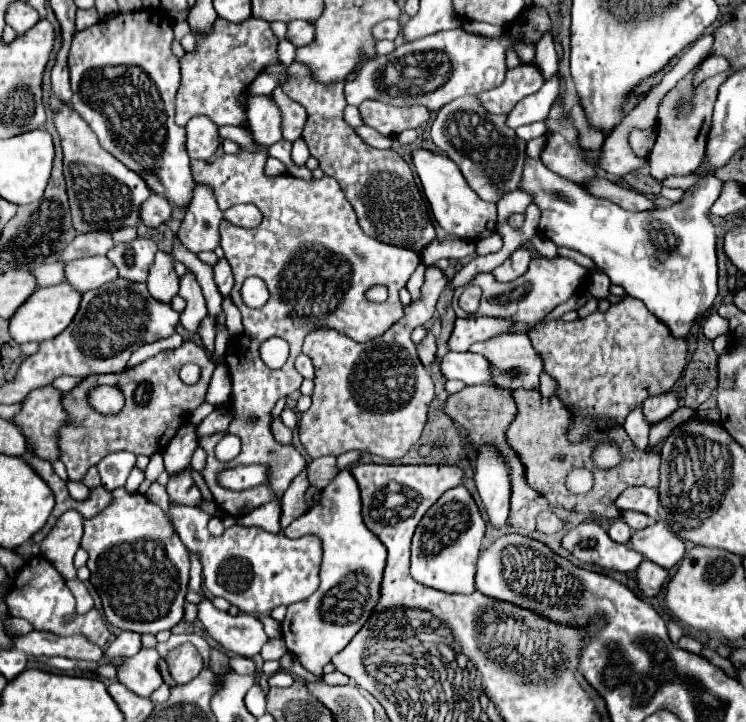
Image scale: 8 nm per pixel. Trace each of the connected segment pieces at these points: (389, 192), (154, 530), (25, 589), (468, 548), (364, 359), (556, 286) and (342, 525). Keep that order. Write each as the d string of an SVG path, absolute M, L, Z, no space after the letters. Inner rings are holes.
M301 62L291 64L287 72L293 78L283 86L283 92L307 110L303 140L307 142L311 156L319 160L319 168L325 172L325 176L335 178L343 188L347 200L357 212L363 232L381 242L413 248L415 252L427 246L435 238L435 228L413 180L413 172L397 152L367 146L343 120L343 108L347 106L343 94L345 80L321 84Z
M125 488L113 490L113 504L85 522L81 548L89 552L87 568L95 576L109 624L137 634L157 634L181 622L189 582L189 550L157 504L137 492L129 494Z
M33 556L31 560L27 560L23 564L23 568L15 576L15 582L13 582L5 602L7 602L11 616L25 618L35 630L53 632L57 636L71 636L77 632L85 632L85 636L89 636L89 640L93 640L95 644L99 644L99 646L107 644L109 632L107 632L107 624L105 624L103 616L97 610L91 610L83 616L73 614L75 598L73 598L71 590L67 588L61 574L55 570L55 566L49 560L45 560L43 556ZM55 594L57 594L57 598L55 598ZM67 614L73 614L73 618L69 622L63 620L63 616L67 616Z
M465 486L447 490L421 518L411 546L411 576L423 586L449 594L471 594L475 590L475 564L481 552L485 520Z
M427 268L425 272L425 284L421 288L421 300L411 302L405 308L405 314L389 332L379 336L377 340L369 340L365 344L353 342L349 336L337 332L335 328L315 328L305 336L303 342L303 354L307 354L315 366L315 378L313 378L313 404L307 412L301 414L299 420L299 436L301 442L311 458L321 456L339 456L349 450L369 452L377 454L387 460L403 458L421 438L421 432L427 422L427 410L435 396L433 392L433 380L429 376L429 370L421 364L417 356L417 348L411 340L413 328L425 324L435 310L437 298L441 296L443 288L447 286L447 276L439 268Z
M533 256L527 272L509 284L497 286L497 280L493 278L491 272L477 274L469 284L477 284L483 288L481 304L477 310L479 316L481 314L483 316L507 316L507 318L513 318L515 322L523 322L531 326L537 320L545 318L553 308L567 302L573 294L577 294L581 286L585 284L585 278L589 278L589 270L569 258L547 260L541 256Z
M341 470L321 492L319 502L293 520L283 532L291 539L303 534L327 538L327 556L323 558L319 574L321 586L307 600L287 606L285 620L281 622L281 632L289 652L297 656L311 674L321 676L323 666L353 640L373 614L381 596L387 548L361 518L359 488L349 470Z

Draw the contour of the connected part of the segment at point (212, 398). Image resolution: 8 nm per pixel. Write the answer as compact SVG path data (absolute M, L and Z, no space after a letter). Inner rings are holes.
M217 365L210 380L205 402L215 407L223 405L229 400L231 388L228 369L223 365Z

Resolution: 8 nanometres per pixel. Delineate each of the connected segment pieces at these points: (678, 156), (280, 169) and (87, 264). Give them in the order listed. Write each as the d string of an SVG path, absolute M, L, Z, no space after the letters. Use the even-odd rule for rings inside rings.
M729 72L707 78L697 88L691 84L691 76L687 76L671 92L665 94L665 98L659 106L659 116L657 116L657 140L655 140L655 146L647 158L653 178L663 180L665 176L687 176L699 168L701 158L705 154L707 132L711 128L713 104L715 104L719 86L725 82L725 76L729 76ZM689 90L693 92L693 98L683 98ZM680 103L690 105L691 111L688 116L681 116L681 112L677 109Z
M267 158L267 166L265 166L265 174L267 176L281 176L281 174L285 174L287 170L285 170L285 164L281 162L281 160L277 160L277 158Z
M87 256L67 262L65 266L67 282L79 292L99 288L117 278L117 268L107 256Z

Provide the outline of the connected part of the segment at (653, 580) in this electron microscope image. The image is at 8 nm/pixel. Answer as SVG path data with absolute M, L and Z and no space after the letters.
M643 560L637 568L637 584L645 596L657 596L669 578L669 570L657 566L651 560Z

